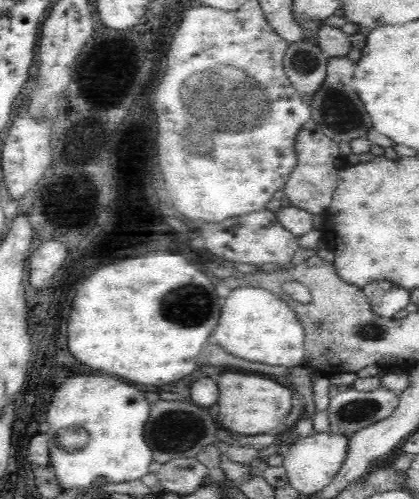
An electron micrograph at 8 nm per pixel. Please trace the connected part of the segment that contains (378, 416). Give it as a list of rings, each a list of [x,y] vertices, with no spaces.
[[[380,386],[359,392],[353,388],[331,398],[327,413],[329,422],[345,428],[364,428],[388,418],[398,406],[399,393]]]

